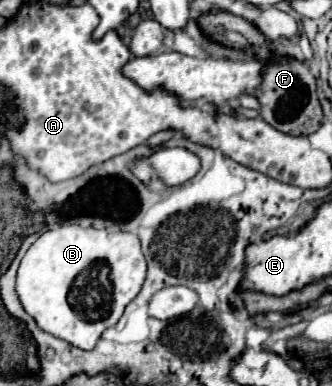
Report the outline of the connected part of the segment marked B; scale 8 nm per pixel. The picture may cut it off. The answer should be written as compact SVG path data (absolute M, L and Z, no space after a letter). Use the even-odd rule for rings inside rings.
M62 225L42 233L28 249L18 269L16 291L40 329L88 351L104 329L118 323L126 305L140 293L146 269L138 235Z

